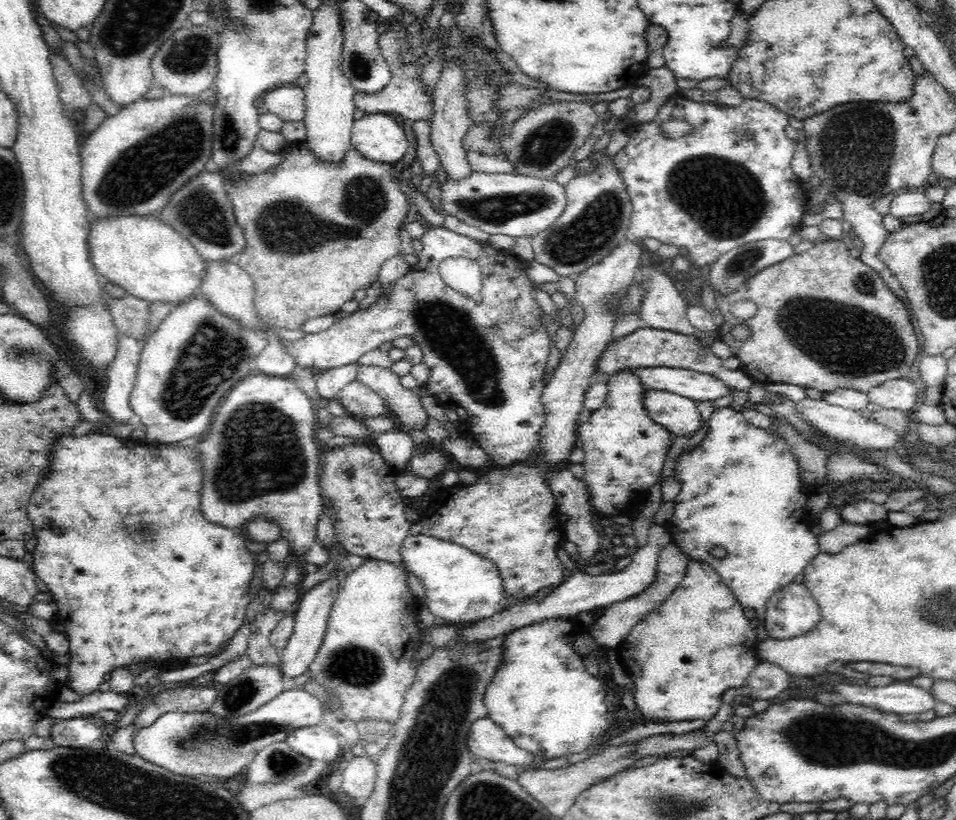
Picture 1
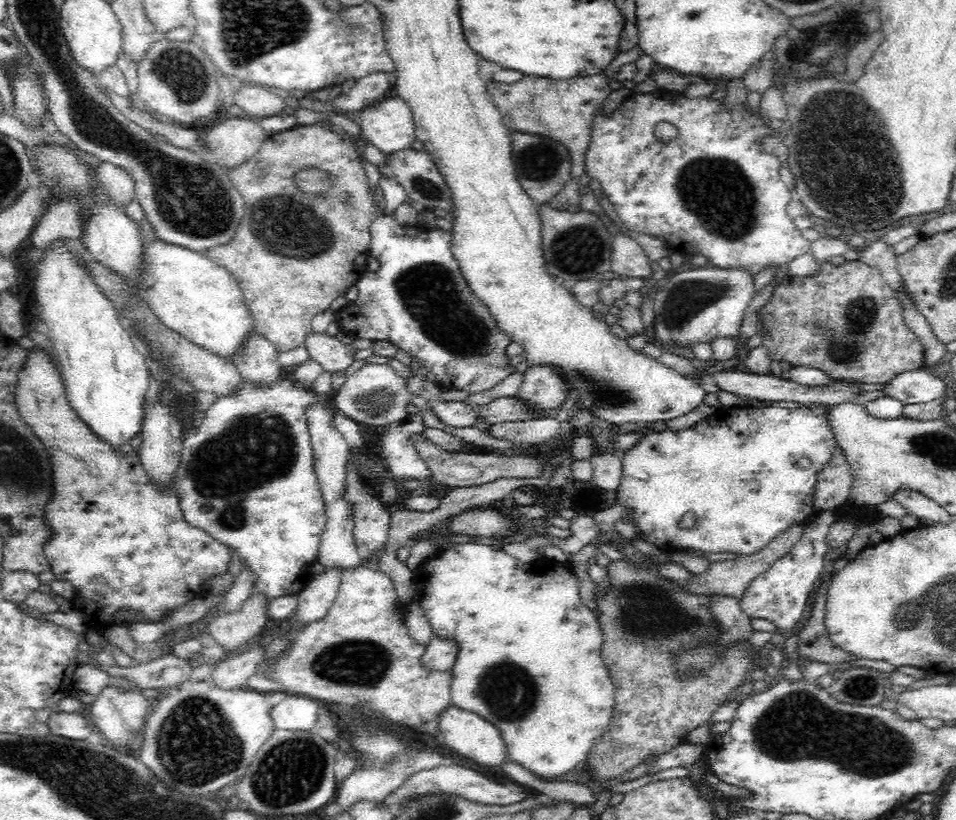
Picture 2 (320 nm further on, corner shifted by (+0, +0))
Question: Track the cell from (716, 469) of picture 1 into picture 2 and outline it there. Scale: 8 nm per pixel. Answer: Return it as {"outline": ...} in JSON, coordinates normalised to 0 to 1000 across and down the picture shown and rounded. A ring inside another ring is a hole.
{"outline":[[[812,495],[801,496],[767,496],[760,499],[751,496],[747,505],[743,505],[736,512],[728,515],[718,524],[705,527],[697,523],[690,527],[680,527],[674,532],[655,551],[651,551],[651,583],[646,595],[644,595],[644,607],[642,616],[651,618],[653,629],[651,635],[657,635],[663,640],[663,657],[674,659],[678,663],[686,663],[694,672],[713,671],[714,668],[726,668],[734,673],[768,673],[770,677],[785,677],[791,671],[805,661],[814,649],[826,644],[828,639],[841,640],[845,632],[848,632],[854,624],[849,618],[849,600],[851,600],[851,588],[854,578],[858,571],[868,561],[868,556],[874,551],[876,544],[872,530],[867,520],[864,495],[862,498],[819,498]],[[845,559],[847,568],[839,571],[835,568],[835,561]],[[718,626],[724,626],[729,629],[729,643],[727,645],[711,645],[709,634]]]}

